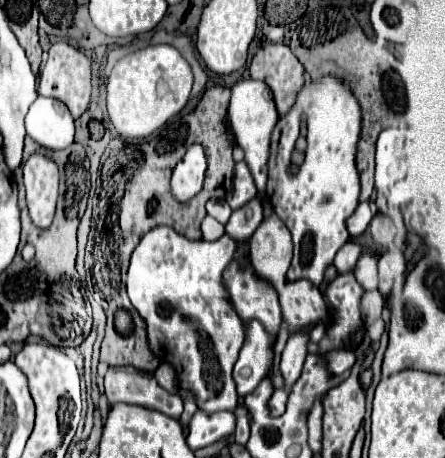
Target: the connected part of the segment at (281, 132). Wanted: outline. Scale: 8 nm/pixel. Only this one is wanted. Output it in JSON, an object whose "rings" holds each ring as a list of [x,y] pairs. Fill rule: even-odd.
{"rings":[[[323,77],[319,81],[313,81],[311,85],[305,85],[299,93],[293,109],[279,119],[279,123],[273,129],[271,137],[271,157],[269,157],[269,181],[267,181],[267,193],[271,199],[271,205],[279,219],[287,225],[291,231],[293,242],[293,257],[291,267],[287,271],[287,281],[307,279],[313,285],[323,283],[325,269],[333,263],[335,253],[349,241],[347,231],[347,217],[353,215],[353,211],[359,205],[359,173],[355,167],[355,151],[357,141],[361,133],[361,109],[353,93],[335,77]],[[301,115],[305,115],[307,125],[307,149],[305,149],[305,161],[299,167],[297,173],[289,173],[289,159],[291,151],[295,147],[295,141],[299,137],[301,127]]]}

